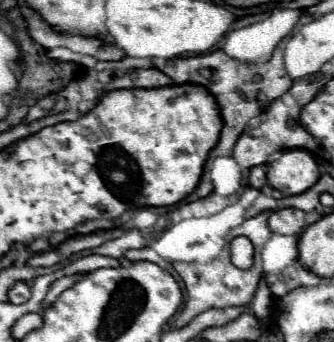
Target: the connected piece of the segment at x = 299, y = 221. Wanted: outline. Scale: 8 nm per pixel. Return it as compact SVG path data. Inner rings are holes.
M278 209L270 215L268 225L270 225L272 233L296 235L302 231L304 219L306 219L306 213L300 209Z

